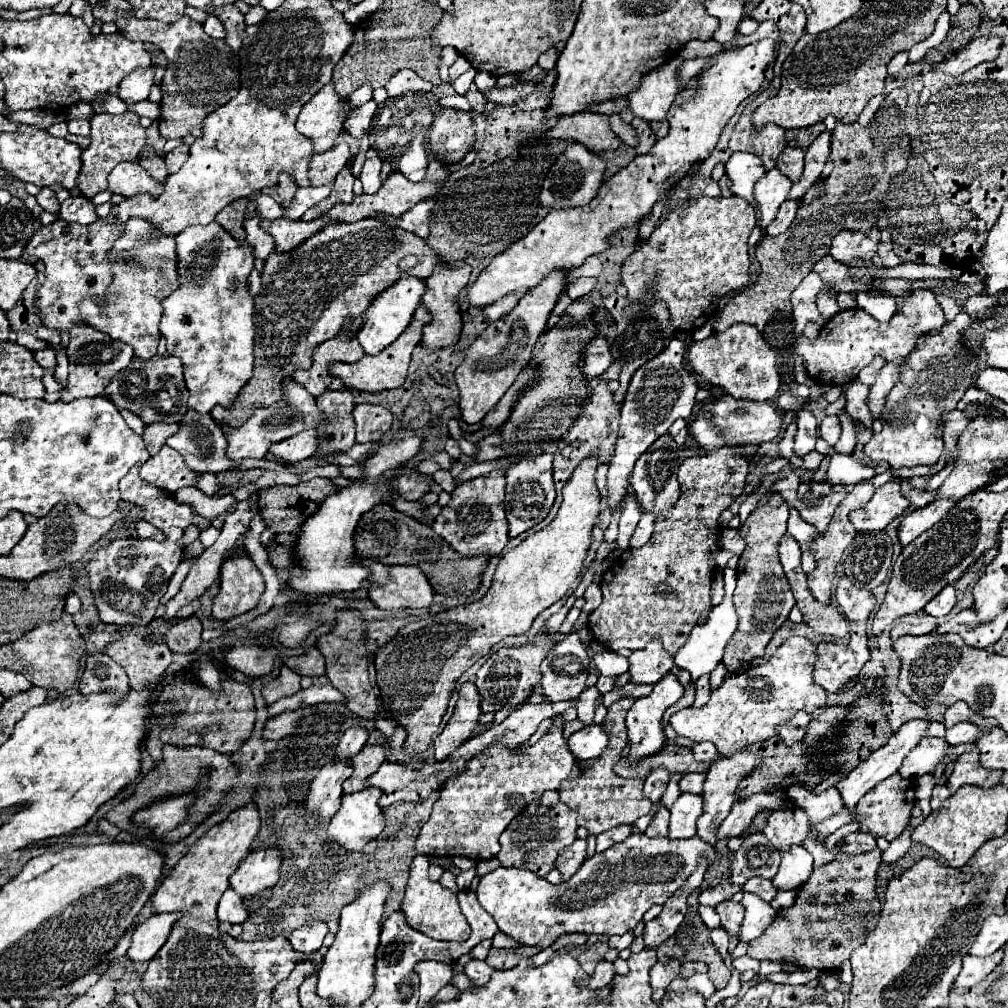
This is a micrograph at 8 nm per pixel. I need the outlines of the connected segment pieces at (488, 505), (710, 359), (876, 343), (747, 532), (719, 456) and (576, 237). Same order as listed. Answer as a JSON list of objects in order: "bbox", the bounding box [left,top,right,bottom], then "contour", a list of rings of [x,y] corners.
[{"bbox":[434,470,508,556],"contour":[[[494,470],[486,476],[460,484],[442,512],[436,516],[434,532],[444,536],[446,542],[462,556],[498,556],[508,542],[508,522],[504,516],[504,470]]]},{"bbox":[686,324,780,400],"contour":[[[734,324],[724,332],[714,332],[706,340],[692,342],[686,352],[686,366],[698,382],[722,386],[734,398],[770,400],[776,396],[780,376],[776,372],[776,354],[764,342],[760,330],[752,324]]]},{"bbox":[792,290,946,386],"contour":[[[916,290],[904,300],[902,308],[890,318],[890,322],[882,324],[860,308],[842,310],[822,326],[820,334],[814,340],[800,334],[792,346],[792,352],[804,360],[806,374],[816,384],[842,386],[852,382],[858,376],[858,372],[872,362],[874,356],[882,356],[888,362],[904,358],[914,348],[916,338],[920,334],[938,330],[942,322],[946,320],[940,304],[936,302],[936,294],[932,290]]]},{"bbox":[722,502,794,672],"contour":[[[766,502],[760,508],[756,508],[738,528],[740,536],[746,540],[746,548],[738,560],[738,570],[736,570],[738,586],[732,598],[738,614],[738,630],[726,644],[722,658],[728,672],[744,672],[750,666],[752,658],[762,656],[774,630],[786,622],[790,610],[794,608],[792,590],[778,560],[778,542],[786,534],[786,522],[788,522],[788,506],[786,504],[772,506]]]},{"bbox":[588,446,748,654],"contour":[[[722,446],[718,450],[708,452],[706,456],[692,456],[686,458],[678,470],[678,480],[682,482],[682,494],[678,502],[672,508],[672,514],[664,520],[654,522],[654,534],[648,540],[646,546],[640,550],[626,550],[620,558],[614,560],[614,564],[604,572],[602,578],[602,604],[590,614],[588,628],[592,630],[594,638],[606,646],[608,650],[620,650],[630,648],[638,650],[644,648],[650,640],[660,638],[664,642],[664,648],[670,654],[676,654],[690,630],[698,624],[700,616],[706,616],[712,608],[710,604],[710,582],[714,574],[714,558],[720,550],[718,546],[718,532],[720,524],[718,518],[724,508],[730,506],[730,502],[742,494],[748,474],[748,458],[740,454],[742,446]]]},{"bbox":[466,38,776,308],"contour":[[[764,38],[742,48],[714,54],[712,66],[704,68],[696,76],[698,86],[678,92],[666,116],[670,122],[670,132],[668,136],[654,142],[654,154],[648,152],[644,156],[636,156],[624,170],[616,172],[600,186],[596,198],[590,204],[570,210],[550,210],[548,216],[532,226],[524,238],[508,244],[504,252],[490,260],[490,264],[466,290],[468,304],[482,308],[512,292],[528,292],[548,272],[574,270],[582,266],[588,256],[606,250],[606,238],[612,232],[640,222],[640,218],[652,210],[654,202],[686,176],[692,164],[702,162],[712,154],[720,132],[736,112],[738,104],[762,88],[766,80],[764,72],[774,62],[774,52],[776,42],[772,38]]]}]

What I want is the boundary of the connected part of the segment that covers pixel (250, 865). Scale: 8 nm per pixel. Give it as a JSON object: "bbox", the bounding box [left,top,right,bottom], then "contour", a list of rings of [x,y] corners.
{"bbox":[230,838,280,898],"contour":[[[268,838],[264,850],[252,852],[242,860],[238,870],[230,876],[230,888],[242,898],[254,896],[278,882],[278,870],[280,852],[276,852],[274,840]]]}

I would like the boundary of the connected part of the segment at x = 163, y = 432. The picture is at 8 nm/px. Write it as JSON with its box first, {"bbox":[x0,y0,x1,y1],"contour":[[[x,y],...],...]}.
{"bbox":[144,422,178,456],"contour":[[[152,422],[152,424],[144,426],[144,442],[146,442],[146,448],[148,448],[150,456],[154,456],[166,444],[166,438],[170,434],[174,434],[174,430],[178,430],[178,424]]]}

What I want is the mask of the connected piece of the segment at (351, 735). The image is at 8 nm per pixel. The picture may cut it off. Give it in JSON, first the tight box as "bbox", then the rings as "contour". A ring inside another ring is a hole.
{"bbox":[334,726,368,762],"contour":[[[352,726],[352,728],[348,728],[348,730],[344,732],[344,736],[340,738],[338,746],[336,746],[336,756],[334,756],[334,760],[344,760],[344,762],[352,760],[352,758],[364,748],[366,740],[368,740],[368,730],[366,730],[366,728],[362,728],[362,726]]]}

